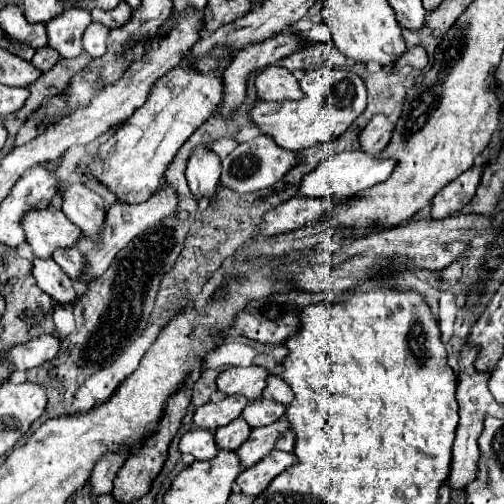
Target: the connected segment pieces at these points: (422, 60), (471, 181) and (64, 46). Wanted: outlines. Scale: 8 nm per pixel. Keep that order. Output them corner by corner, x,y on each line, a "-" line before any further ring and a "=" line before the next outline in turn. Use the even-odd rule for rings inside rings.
416,45
414,49
408,49
402,57
398,57
398,61
396,61
396,65
394,65
392,69
402,69
402,67
424,69
426,63
428,63
428,55
426,55
426,51
424,51
420,45
=
474,165
468,171
464,171
460,177
456,177
452,183
448,183
434,199
430,207
430,217
442,219
452,213
458,213
462,207
466,207
480,185
484,165
=
66,9
46,23
48,45
52,45
60,57
78,57
82,51
82,33
92,23
86,9

